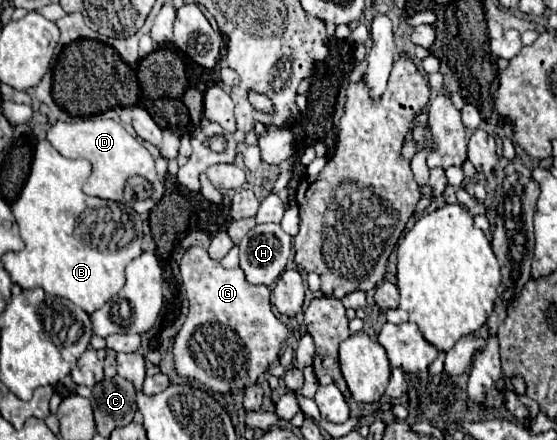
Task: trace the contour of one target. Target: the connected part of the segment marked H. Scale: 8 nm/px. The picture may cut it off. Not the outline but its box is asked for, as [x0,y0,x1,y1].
[240,223,292,287]

